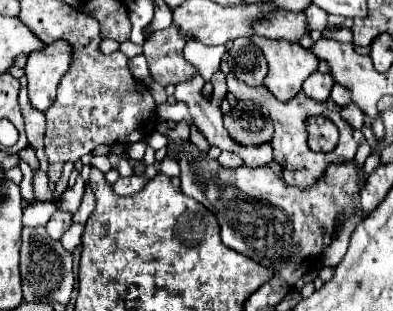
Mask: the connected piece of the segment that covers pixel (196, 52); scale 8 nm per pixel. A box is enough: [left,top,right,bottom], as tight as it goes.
[184,39,226,81]

